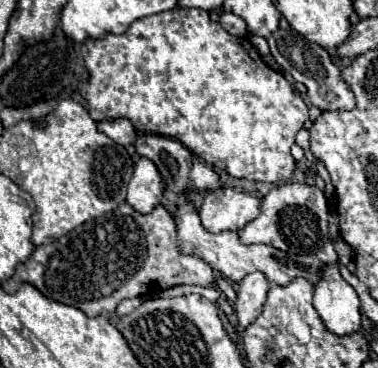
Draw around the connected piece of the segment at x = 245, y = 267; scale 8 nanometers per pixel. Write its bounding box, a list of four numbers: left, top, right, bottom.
[173,201,321,285]

